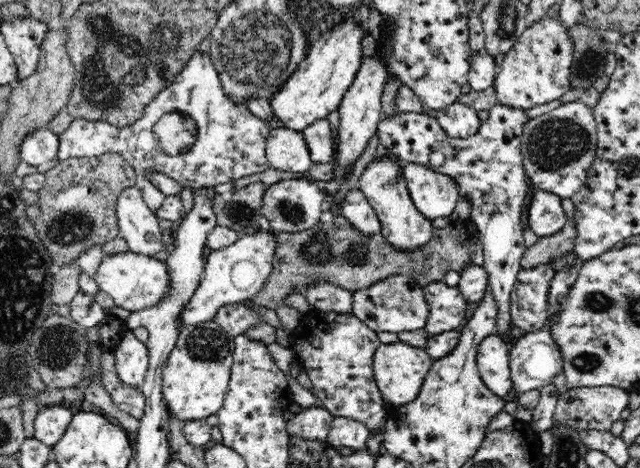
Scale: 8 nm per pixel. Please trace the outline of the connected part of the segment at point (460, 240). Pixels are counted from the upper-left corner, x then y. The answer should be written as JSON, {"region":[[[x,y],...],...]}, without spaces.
{"region":[[[324,208],[318,226],[300,233],[271,232],[275,236],[273,269],[262,290],[253,298],[257,306],[277,309],[286,298],[320,281],[344,288],[351,293],[368,288],[371,284],[394,274],[409,275],[422,287],[444,280],[447,272],[460,272],[472,265],[468,252],[470,235],[464,235],[459,225],[447,230],[434,228],[432,240],[415,251],[396,251],[381,234],[372,238],[361,236],[341,214],[334,215]]]}

